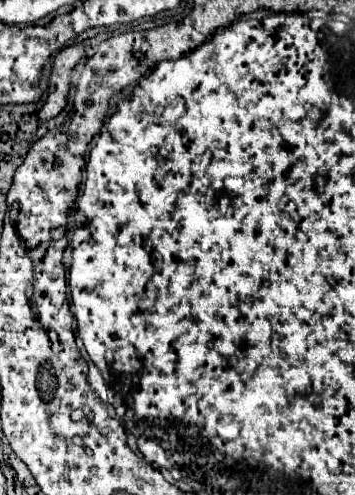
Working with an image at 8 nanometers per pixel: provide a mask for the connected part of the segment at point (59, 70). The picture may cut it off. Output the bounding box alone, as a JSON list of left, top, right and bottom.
[37,45,83,121]

